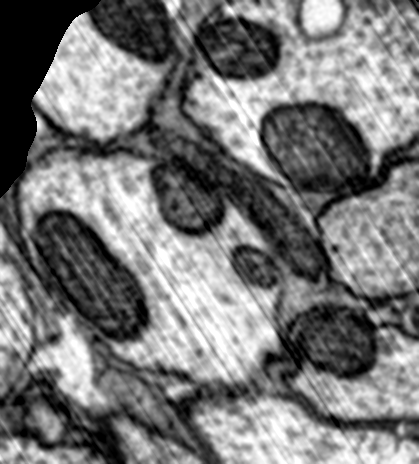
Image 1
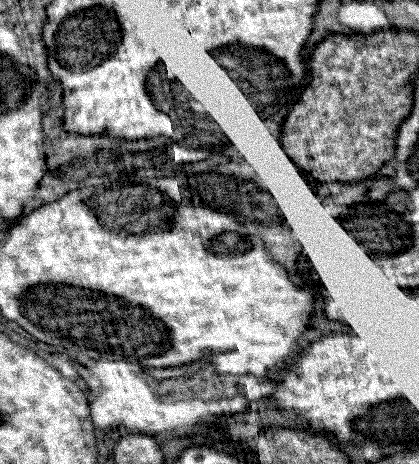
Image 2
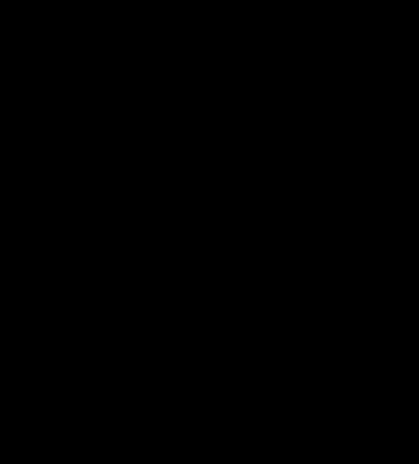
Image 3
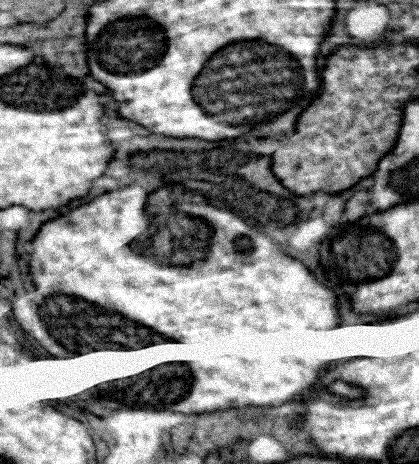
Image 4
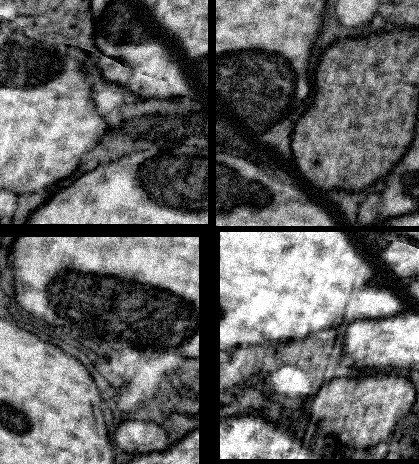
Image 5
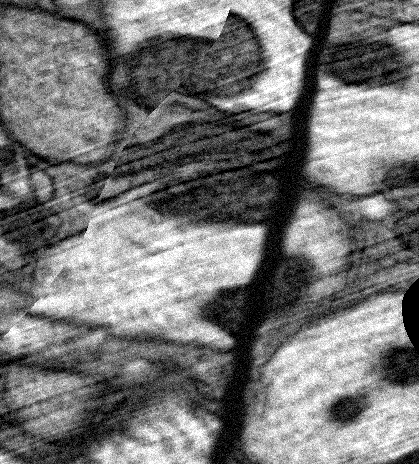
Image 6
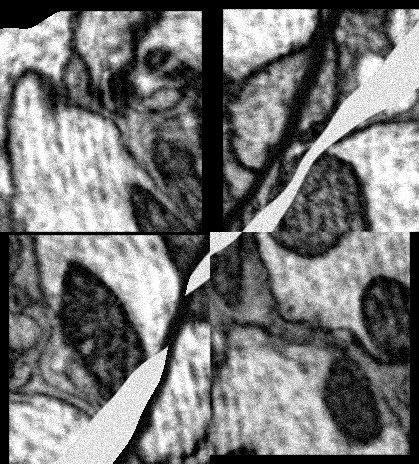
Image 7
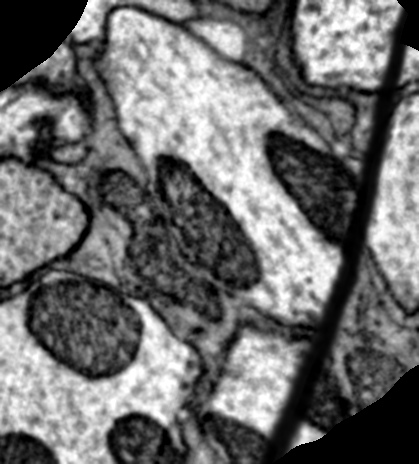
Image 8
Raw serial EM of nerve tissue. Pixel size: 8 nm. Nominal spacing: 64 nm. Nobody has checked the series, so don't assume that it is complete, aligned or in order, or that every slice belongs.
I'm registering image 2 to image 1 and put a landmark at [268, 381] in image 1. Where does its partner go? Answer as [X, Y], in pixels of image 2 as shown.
[298, 330]

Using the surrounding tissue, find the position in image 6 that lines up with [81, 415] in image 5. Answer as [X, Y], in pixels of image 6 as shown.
[282, 397]

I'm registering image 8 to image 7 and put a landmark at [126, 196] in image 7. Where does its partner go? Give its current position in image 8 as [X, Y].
[180, 171]

